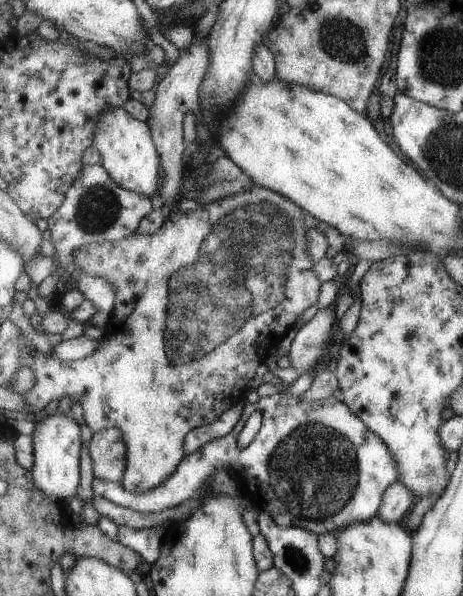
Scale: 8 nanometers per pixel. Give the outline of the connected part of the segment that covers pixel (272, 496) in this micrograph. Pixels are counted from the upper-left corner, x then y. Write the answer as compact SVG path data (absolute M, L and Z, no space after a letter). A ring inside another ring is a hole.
M280 392L255 403L247 402L238 425L228 435L187 455L176 473L151 492L130 493L120 481L102 481L98 477L93 479L92 489L95 496L107 497L126 509L162 513L192 498L206 497L218 471L232 476L239 493L248 497L253 506L269 513L276 525L306 528L316 535L334 534L338 529L379 515L384 492L400 477L400 465L392 449L346 402L334 396L308 401ZM256 411L262 415L261 428L252 442L240 449L236 438Z

